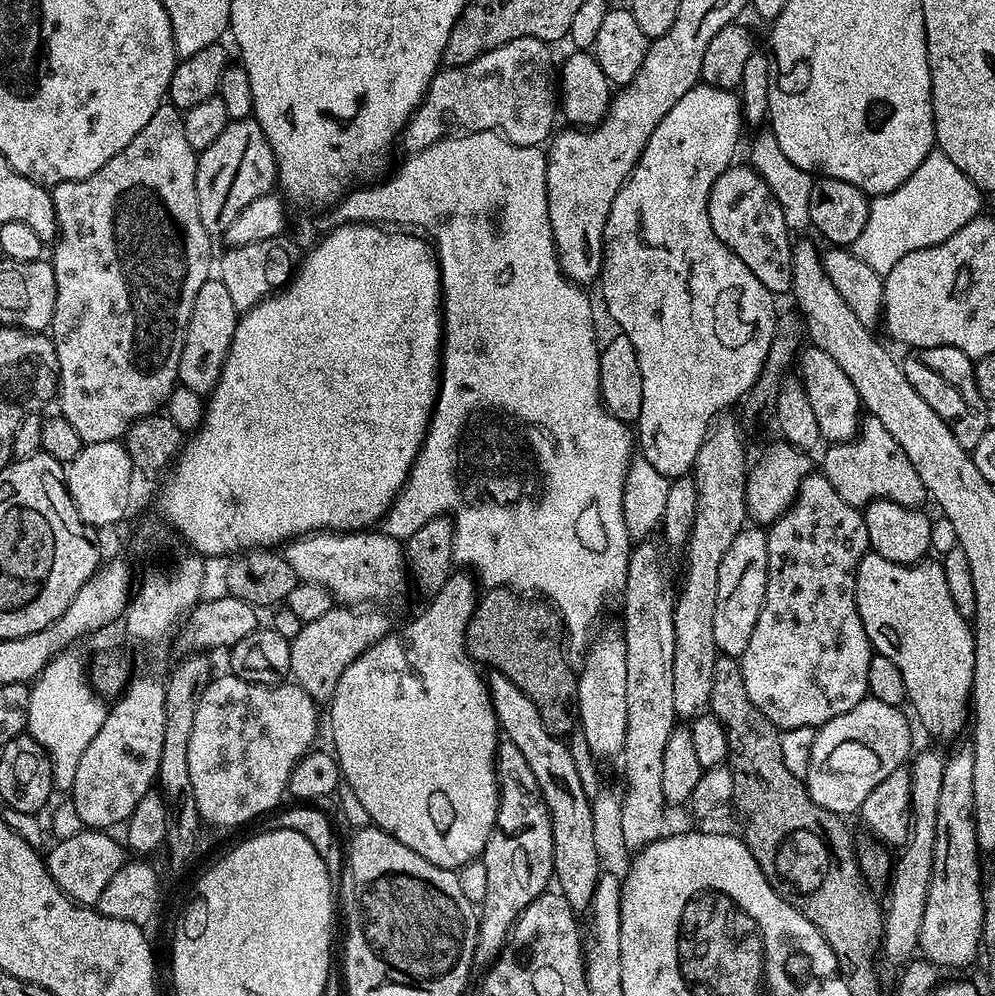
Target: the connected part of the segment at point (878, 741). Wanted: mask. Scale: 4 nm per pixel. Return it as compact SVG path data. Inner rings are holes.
M865 698L854 710L846 710L846 714L838 714L838 718L830 718L816 729L808 773L802 779L818 806L837 814L859 813L866 794L909 759L912 728L900 711L895 704Z

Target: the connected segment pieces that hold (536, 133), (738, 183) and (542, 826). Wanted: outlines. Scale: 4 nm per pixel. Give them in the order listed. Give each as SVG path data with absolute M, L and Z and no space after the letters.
M527 36L526 38L518 38L506 42L502 46L498 46L494 50L490 50L486 54L482 54L478 58L474 58L474 62L466 62L457 68L441 67L437 72L436 77L428 83L428 89L424 95L424 101L412 111L412 116L404 125L402 133L402 144L404 140L405 153L415 154L426 150L430 146L434 146L434 142L444 140L447 136L459 136L465 132L496 132L499 136L505 136L508 141L518 146L530 146L531 148L543 145L545 141L553 135L554 127L552 128L552 119L558 116L558 108L554 103L552 105L552 92L554 96L554 68L552 72L552 56L548 53L549 45L543 40L535 40Z
M733 163L714 182L708 199L710 226L714 226L714 234L742 262L746 262L750 274L766 286L773 294L791 293L792 290L792 245L786 219L783 218L782 206L774 198L770 188L747 163Z
M501 739L496 750L496 782L500 786L500 801L496 811L496 824L492 827L490 838L486 842L482 859L486 866L486 898L478 912L478 927L476 930L475 963L487 966L499 956L500 951L512 933L516 920L543 892L549 891L554 880L552 871L552 855L554 854L554 838L550 826L548 807L540 793L538 782L534 778L530 766L526 766L526 758L509 740Z

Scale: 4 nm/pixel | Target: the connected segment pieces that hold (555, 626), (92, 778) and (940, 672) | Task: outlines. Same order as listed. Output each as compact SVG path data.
M489 588L476 601L476 608L472 611L472 616L468 619L468 631L464 636L464 647L468 649L469 656L477 665L485 666L489 669L506 674L506 678L510 678L510 682L514 682L514 686L518 686L518 690L522 690L522 694L526 694L526 698L530 698L530 702L534 702L534 706L538 706L538 714L542 714L542 723L546 725L546 730L550 730L552 736L561 738L567 737L567 732L575 733L578 728L580 715L576 709L576 677L577 673L572 672L572 668L568 665L568 660L564 657L564 648L566 649L566 633L563 623L560 619L560 613L547 603L541 602L536 598L525 598L521 593L514 592L510 588Z
M133 675L128 681L127 688L115 697L114 703L109 707L106 714L106 722L102 722L102 730L98 730L98 734L94 734L94 742L90 742L90 746L86 746L86 754L82 754L82 762L78 762L78 775L74 778L74 786L70 793L70 802L74 806L74 810L78 810L78 818L81 825L88 830L112 830L112 827L123 825L130 813L134 810L134 806L138 806L138 802L142 802L142 798L150 791L153 791L156 784L156 775L158 774L158 762L162 762L162 730L166 730L166 710L164 709L164 685L158 679L152 676L136 676Z
M865 552L856 571L856 605L873 649L898 666L902 682L906 682L907 703L912 703L921 726L932 736L952 740L963 728L965 731L970 720L976 638L973 625L958 614L954 598L950 598L943 563L932 559L936 558L925 558L917 564L899 564L882 558L877 552Z

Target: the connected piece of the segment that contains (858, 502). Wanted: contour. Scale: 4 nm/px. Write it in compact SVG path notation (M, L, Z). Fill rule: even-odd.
M865 415L861 419L853 439L828 446L822 474L838 490L838 495L855 508L863 509L871 500L889 500L907 508L920 508L926 500L924 483L918 470L914 470L914 462L906 458L906 450L894 442L890 430L873 416Z

